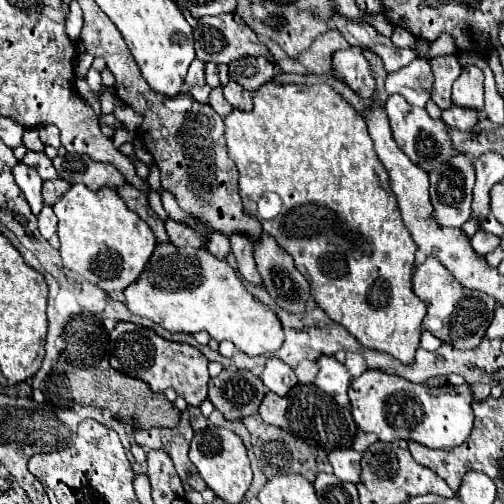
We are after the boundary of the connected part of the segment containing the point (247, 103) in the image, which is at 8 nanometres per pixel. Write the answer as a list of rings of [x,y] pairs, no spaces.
[[[229,82],[227,86],[223,86],[223,94],[225,94],[225,100],[233,108],[239,108],[239,110],[245,110],[245,112],[249,112],[253,108],[251,92],[247,92],[243,86],[239,86],[235,82]]]

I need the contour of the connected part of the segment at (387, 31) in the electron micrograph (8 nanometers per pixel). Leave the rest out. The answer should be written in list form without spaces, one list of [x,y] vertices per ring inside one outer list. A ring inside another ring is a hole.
[[[379,13],[373,16],[365,16],[363,22],[373,26],[380,34],[391,37],[394,29],[393,25],[387,20],[384,13]]]

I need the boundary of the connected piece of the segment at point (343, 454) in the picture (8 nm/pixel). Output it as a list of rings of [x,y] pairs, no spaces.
[[[353,448],[347,450],[333,450],[329,454],[329,462],[333,466],[333,474],[337,478],[341,478],[343,482],[359,482],[359,474],[361,474],[361,466],[359,466],[361,454],[355,452]]]

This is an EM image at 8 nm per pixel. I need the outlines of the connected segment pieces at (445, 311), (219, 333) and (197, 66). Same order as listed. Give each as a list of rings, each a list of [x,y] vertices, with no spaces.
[[[433,256],[425,258],[421,264],[417,264],[413,272],[413,292],[427,304],[427,316],[423,320],[423,326],[433,336],[441,338],[443,342],[455,346],[455,348],[475,348],[485,336],[487,326],[491,324],[493,312],[495,312],[495,298],[489,294],[483,294],[479,290],[467,290],[461,286],[449,270]]]
[[[157,244],[141,276],[133,284],[129,284],[123,294],[125,294],[125,304],[133,314],[141,318],[149,318],[169,332],[195,334],[199,330],[205,330],[217,342],[231,340],[241,352],[249,356],[275,352],[283,344],[283,330],[279,326],[279,320],[271,312],[271,308],[255,300],[243,288],[241,280],[235,276],[235,270],[231,270],[227,262],[215,258],[203,248],[177,248],[171,244]]]
[[[193,60],[191,66],[189,66],[189,72],[187,72],[187,78],[185,78],[185,84],[191,88],[191,86],[205,86],[205,72],[203,72],[205,64],[199,62],[199,60]]]

